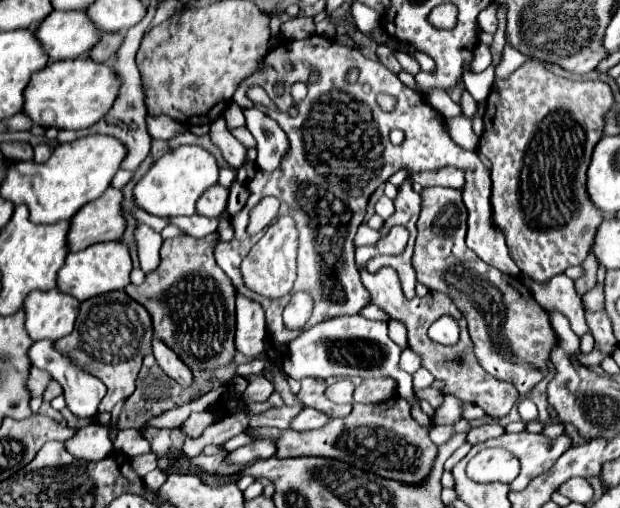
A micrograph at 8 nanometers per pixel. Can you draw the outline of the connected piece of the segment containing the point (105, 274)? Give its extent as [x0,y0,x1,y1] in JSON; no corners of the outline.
[56,241,132,301]

